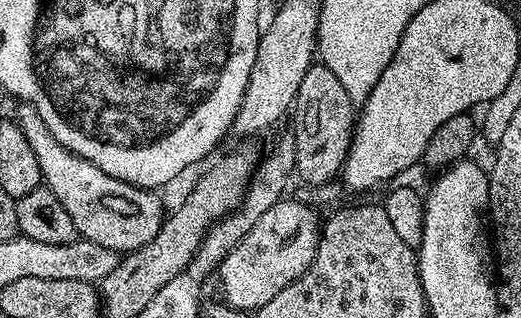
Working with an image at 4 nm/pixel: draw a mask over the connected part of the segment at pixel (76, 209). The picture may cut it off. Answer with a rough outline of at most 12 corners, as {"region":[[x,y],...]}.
{"region":[[16,107],[44,188],[84,240],[124,255],[155,239],[160,192],[107,175]]}

